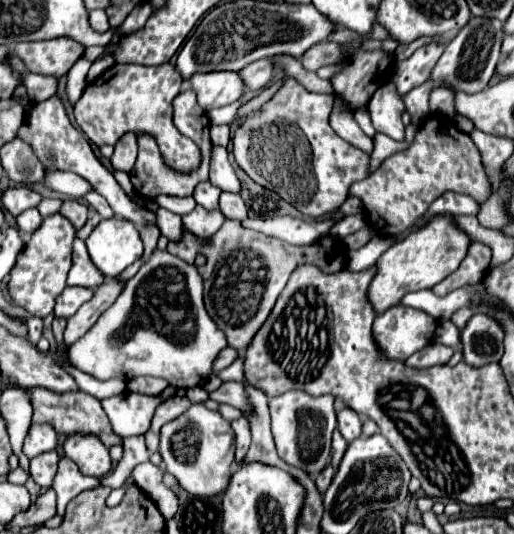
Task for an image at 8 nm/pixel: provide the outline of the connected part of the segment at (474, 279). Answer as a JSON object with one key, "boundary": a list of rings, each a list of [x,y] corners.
{"boundary":[[[473,242],[467,250],[467,256],[465,260],[461,262],[459,270],[453,272],[453,276],[447,276],[447,280],[443,280],[441,284],[437,284],[433,288],[433,292],[437,296],[445,296],[461,286],[467,286],[467,284],[477,284],[483,280],[485,276],[485,270],[491,262],[491,248],[485,246],[485,244],[479,244],[479,242]]]}

